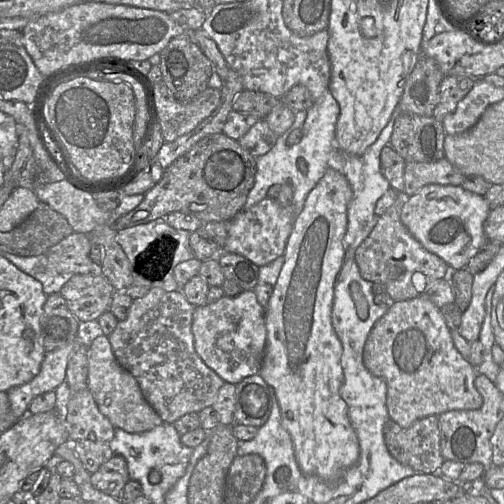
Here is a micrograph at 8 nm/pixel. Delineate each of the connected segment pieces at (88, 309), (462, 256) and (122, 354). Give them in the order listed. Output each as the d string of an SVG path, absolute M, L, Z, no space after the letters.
M100 272L75 274L59 293L79 322L95 321L109 310L115 289Z
M428 184L416 194L403 199L401 221L426 250L442 258L454 270L459 270L465 268L469 260L487 243L484 221L490 210L484 196L467 191L462 186Z
M151 288L145 295L135 298L125 320L119 321L108 336L118 363L137 380L146 401L165 423L173 424L187 413L199 413L216 400L224 380L210 369L194 348L192 319L195 306L190 304L181 290L168 292Z

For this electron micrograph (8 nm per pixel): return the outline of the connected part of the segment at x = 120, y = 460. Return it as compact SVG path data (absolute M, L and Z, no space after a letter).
M114 455L91 474L92 485L115 498L121 498L122 490L129 480L127 462L121 455Z

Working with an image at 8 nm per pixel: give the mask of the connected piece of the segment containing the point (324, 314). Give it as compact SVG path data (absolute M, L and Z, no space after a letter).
M329 168L326 170L325 174L318 181L315 187L309 192L303 209L296 216L293 223L293 229L288 238L286 249L283 255L284 264L282 270L276 284L273 286L272 295L265 309L267 339L262 365L259 371L259 375L262 377L262 379L267 383L267 385L274 389L280 407L281 424L291 436L294 446L294 455L298 467L305 475L317 476L327 483L336 483L339 481L343 473L358 461L360 455L359 442L348 417L347 405L339 393L340 387L344 380L341 365L343 346L332 326L331 320L334 301L334 284L344 261L343 239L347 230L347 209L352 197L353 191L346 177L339 171Z

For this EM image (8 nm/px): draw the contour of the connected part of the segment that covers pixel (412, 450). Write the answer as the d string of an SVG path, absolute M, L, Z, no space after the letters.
M430 415L421 418L406 428L389 420L384 428L384 440L392 457L401 464L413 468L417 473L439 473L445 461L441 453L438 416Z

